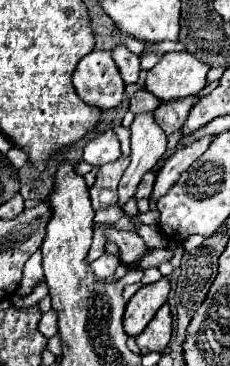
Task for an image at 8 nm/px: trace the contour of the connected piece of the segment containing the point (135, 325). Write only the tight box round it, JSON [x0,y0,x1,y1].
[123,277,171,337]

